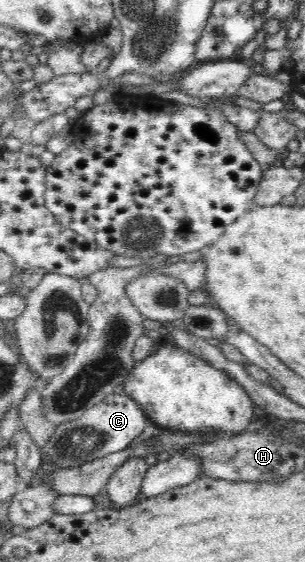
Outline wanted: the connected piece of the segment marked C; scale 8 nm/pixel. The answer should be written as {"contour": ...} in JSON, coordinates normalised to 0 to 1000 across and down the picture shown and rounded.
{"contour":[[[416,699],[361,701],[338,715],[272,733],[272,740],[259,740],[252,747],[187,754],[180,772],[167,776],[167,783],[154,783],[148,797],[131,801],[138,820],[157,820],[167,813],[174,824],[187,824],[190,833],[223,835],[410,801],[436,790],[436,783],[452,783],[456,776],[482,765],[489,751],[489,742],[469,726],[456,724],[456,717]]]}

